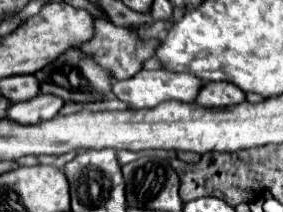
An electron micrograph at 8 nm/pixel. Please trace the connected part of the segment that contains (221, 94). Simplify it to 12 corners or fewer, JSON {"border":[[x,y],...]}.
{"border":[[205,82],[195,102],[225,108],[245,102],[231,82]]}

